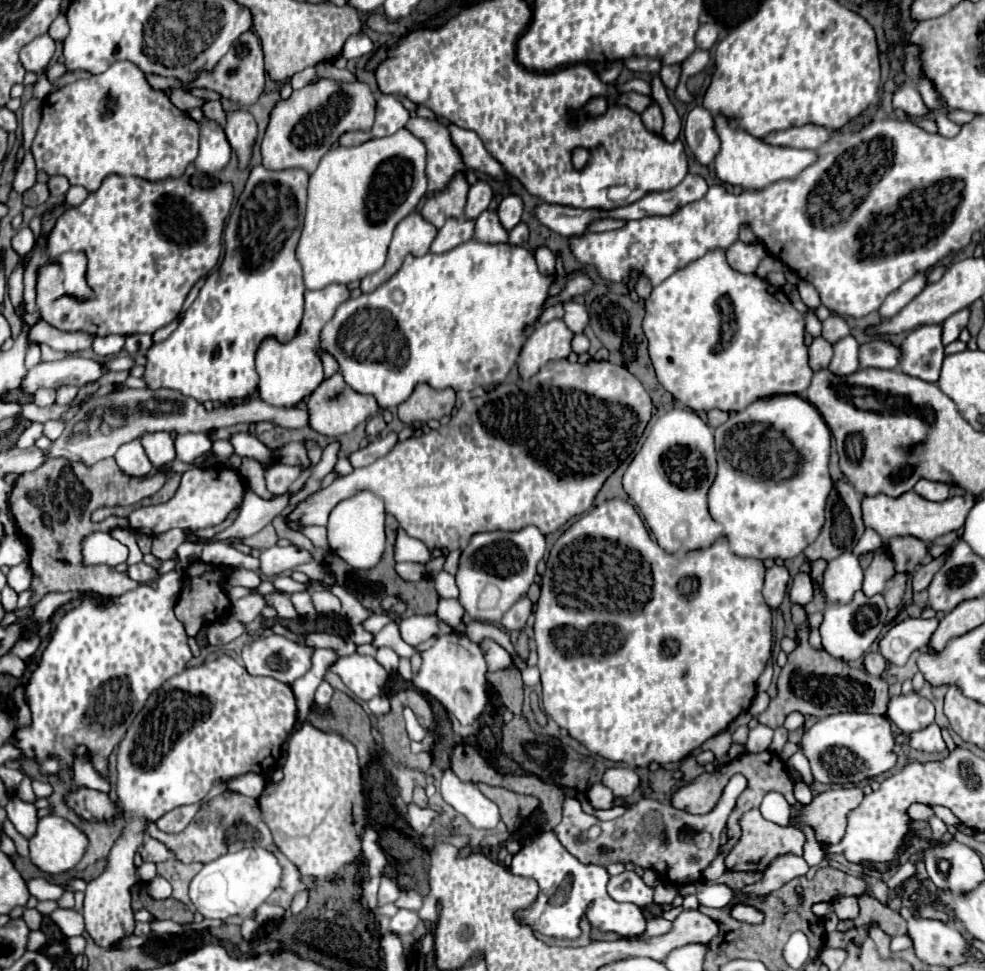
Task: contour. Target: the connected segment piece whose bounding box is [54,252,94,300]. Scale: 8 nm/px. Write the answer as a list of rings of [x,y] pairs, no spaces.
[[[66,252],[60,258],[54,258],[64,272],[64,288],[68,294],[74,294],[80,300],[88,300],[94,296],[90,286],[86,284],[86,254],[82,252]]]

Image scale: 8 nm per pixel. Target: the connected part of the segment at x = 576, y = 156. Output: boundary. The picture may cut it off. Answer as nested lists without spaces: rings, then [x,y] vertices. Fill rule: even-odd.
[[[574,148],[572,150],[572,164],[576,170],[582,170],[590,162],[590,150],[586,148]]]

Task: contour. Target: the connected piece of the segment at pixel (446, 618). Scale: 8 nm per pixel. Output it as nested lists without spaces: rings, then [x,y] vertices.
[[[440,600],[438,610],[436,610],[436,616],[438,616],[440,622],[444,622],[452,630],[456,630],[462,624],[464,612],[466,610],[462,610],[462,604],[458,600]]]

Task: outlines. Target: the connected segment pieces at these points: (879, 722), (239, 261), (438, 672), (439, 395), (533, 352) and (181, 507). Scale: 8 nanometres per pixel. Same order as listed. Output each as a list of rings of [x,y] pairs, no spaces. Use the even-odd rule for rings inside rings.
[[[840,712],[826,716],[802,736],[800,746],[810,762],[812,776],[824,784],[858,784],[892,770],[898,762],[890,722],[878,714]]]
[[[254,166],[250,170],[244,192],[240,194],[224,230],[226,256],[216,270],[216,276],[208,276],[200,288],[198,298],[186,310],[178,328],[164,340],[154,344],[146,358],[144,380],[148,388],[172,388],[184,396],[192,396],[198,402],[220,400],[230,404],[232,398],[244,398],[256,392],[258,374],[254,368],[254,354],[260,342],[268,336],[276,336],[280,342],[288,342],[298,332],[304,312],[304,282],[302,268],[294,256],[306,210],[306,186],[308,174],[302,168],[288,168],[280,172]]]
[[[450,632],[446,636],[440,636],[430,650],[422,652],[420,670],[416,676],[410,678],[410,682],[418,690],[442,702],[442,706],[450,714],[454,714],[461,724],[468,725],[480,720],[490,702],[486,687],[486,672],[488,672],[488,666],[486,666],[480,644],[472,642],[466,634]]]
[[[418,384],[412,396],[398,406],[398,416],[404,424],[440,420],[442,416],[452,412],[454,402],[456,402],[456,394],[452,388],[434,390],[432,386]]]
[[[552,320],[548,324],[536,326],[536,330],[522,346],[522,356],[518,364],[520,378],[526,380],[532,372],[540,370],[550,360],[566,358],[572,352],[570,348],[572,336],[574,334],[564,320]]]
[[[222,466],[220,472],[216,468],[206,468],[206,470],[194,468],[194,470],[184,472],[178,492],[168,502],[136,508],[128,516],[130,528],[134,532],[142,532],[142,534],[148,534],[148,536],[158,536],[158,534],[164,534],[172,528],[200,530],[200,528],[206,528],[206,526],[216,526],[230,514],[232,508],[242,504],[244,490],[246,490],[244,480],[240,478],[238,472],[234,472],[228,466]]]

